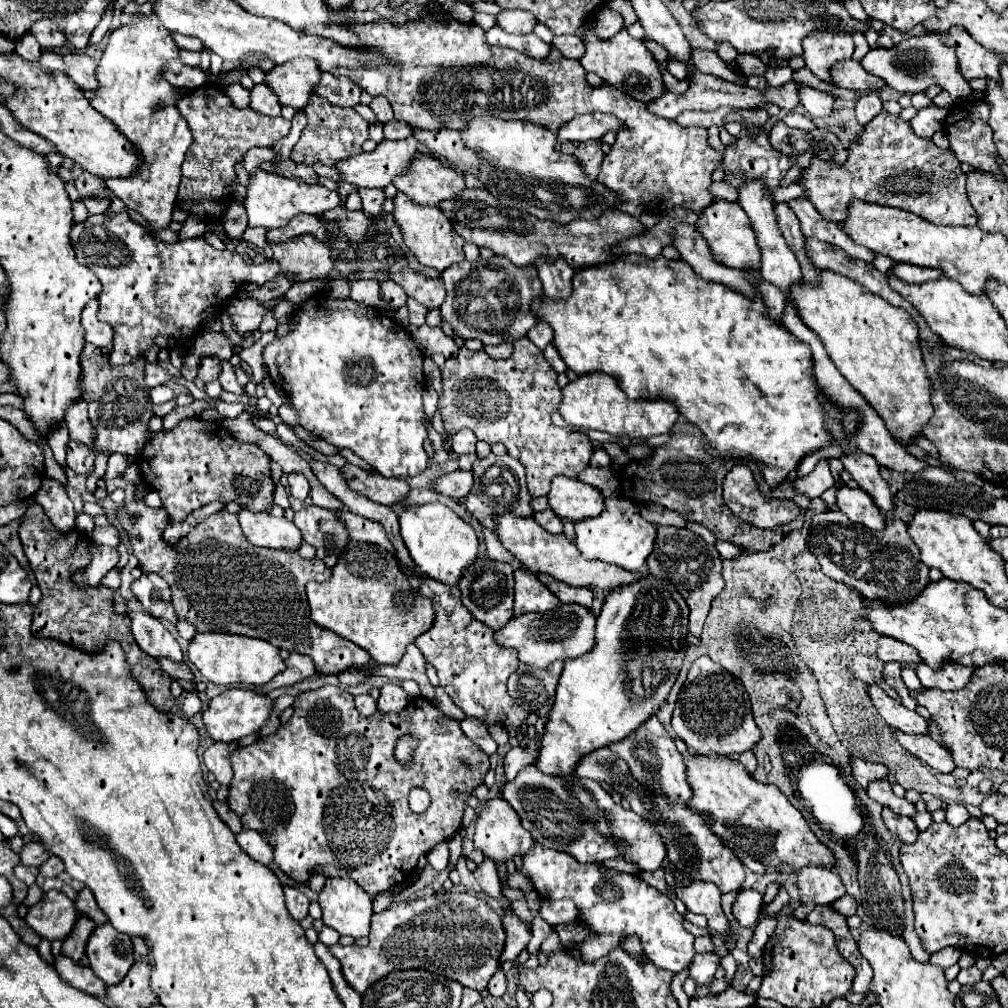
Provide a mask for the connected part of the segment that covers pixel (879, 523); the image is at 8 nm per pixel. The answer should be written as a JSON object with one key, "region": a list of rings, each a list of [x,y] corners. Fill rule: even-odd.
{"region":[[[842,486],[836,492],[836,498],[838,498],[838,510],[844,512],[852,522],[866,526],[868,530],[884,528],[884,514],[876,508],[874,500],[860,488],[852,490]]]}

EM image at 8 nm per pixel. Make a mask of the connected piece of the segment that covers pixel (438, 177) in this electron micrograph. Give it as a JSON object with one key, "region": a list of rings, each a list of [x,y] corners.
{"region":[[[416,154],[406,174],[396,176],[392,184],[416,204],[436,206],[446,198],[462,194],[464,178],[450,166],[442,166],[438,158]]]}

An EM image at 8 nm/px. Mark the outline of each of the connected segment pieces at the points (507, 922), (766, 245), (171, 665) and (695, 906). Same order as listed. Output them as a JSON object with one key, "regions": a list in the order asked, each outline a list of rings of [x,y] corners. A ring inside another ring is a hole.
{"regions":[[[[510,912],[510,914],[504,914],[504,928],[506,928],[506,948],[502,952],[502,958],[500,962],[506,962],[506,960],[516,960],[518,954],[522,950],[526,950],[530,938],[532,938],[532,928],[530,924],[526,924],[518,914]]],[[[754,180],[754,182],[746,182],[740,186],[740,206],[744,208],[744,212],[748,214],[750,218],[750,224],[754,228],[754,234],[756,234],[756,240],[758,240],[758,246],[760,246],[760,252],[762,252],[762,260],[760,260],[760,272],[762,272],[762,278],[776,284],[784,294],[788,294],[788,290],[802,282],[802,272],[800,272],[800,264],[794,256],[794,252],[788,248],[784,236],[780,234],[778,230],[778,224],[776,224],[776,216],[774,216],[774,202],[772,198],[768,196],[768,186],[762,184],[760,180]]],[[[158,660],[160,668],[168,672],[170,678],[182,678],[182,680],[194,680],[190,668],[184,662],[174,662],[174,660]]],[[[690,882],[682,890],[678,890],[678,898],[684,902],[686,910],[698,912],[706,916],[708,928],[716,930],[728,948],[728,952],[736,946],[736,936],[728,924],[728,918],[720,906],[720,890],[710,882]]]]}

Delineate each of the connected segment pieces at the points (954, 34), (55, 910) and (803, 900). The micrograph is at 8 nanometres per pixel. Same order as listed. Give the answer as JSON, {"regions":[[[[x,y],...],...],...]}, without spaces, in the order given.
{"regions":[[[[950,28],[946,34],[942,34],[942,44],[956,50],[958,58],[958,72],[966,76],[966,80],[972,78],[994,78],[994,70],[998,68],[998,62],[994,58],[994,52],[982,48],[964,28]]],[[[48,890],[38,904],[28,908],[26,924],[46,940],[64,940],[78,920],[74,902],[60,890]]],[[[802,868],[798,872],[798,890],[800,890],[800,908],[793,914],[804,920],[807,914],[818,904],[832,904],[834,900],[846,894],[840,876],[832,868]]]]}

